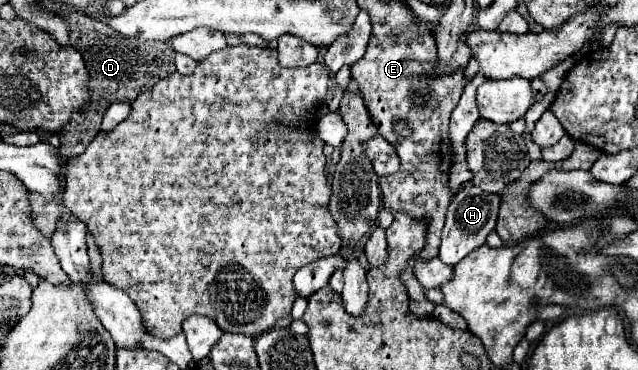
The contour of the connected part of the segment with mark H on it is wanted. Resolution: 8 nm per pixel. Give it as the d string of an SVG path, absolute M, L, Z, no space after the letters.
M462 187L454 199L450 201L448 213L446 213L446 225L442 229L442 243L440 243L440 261L446 265L456 265L460 259L464 259L468 253L478 249L482 243L486 243L486 237L496 227L500 209L500 197L498 195L486 195L486 191L478 187Z

